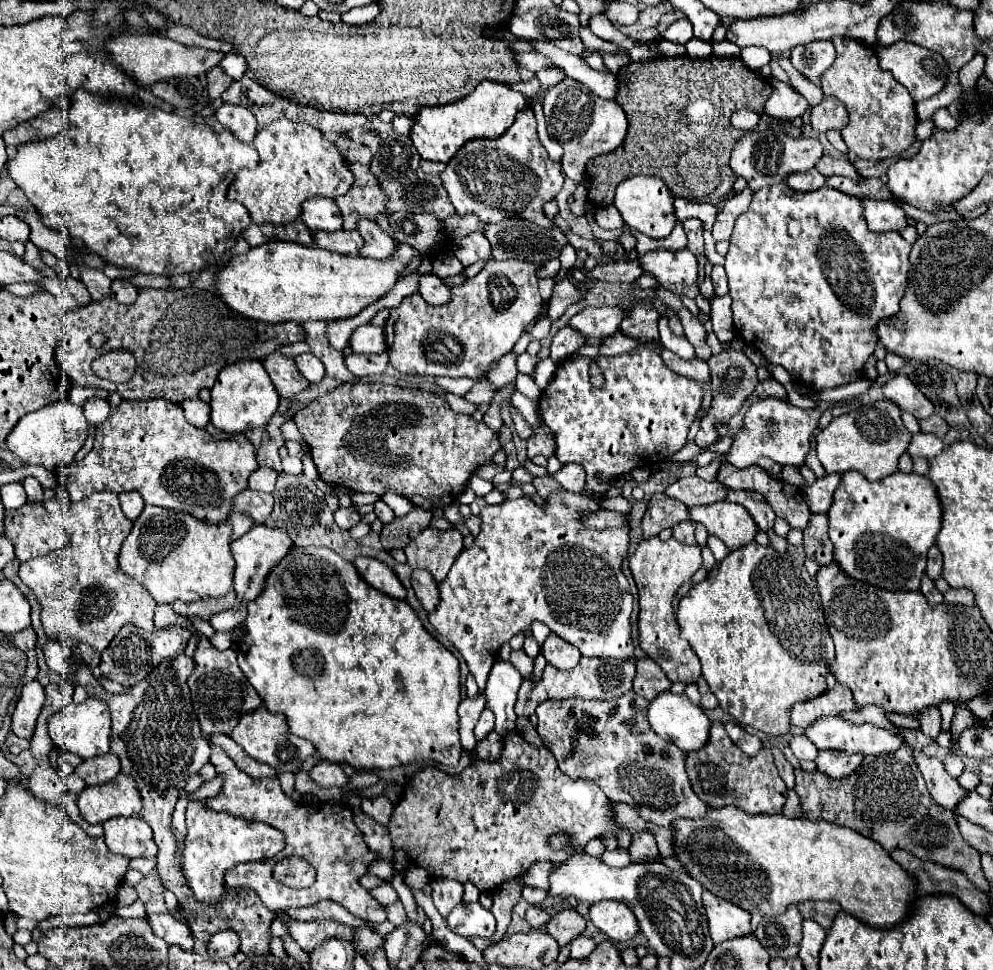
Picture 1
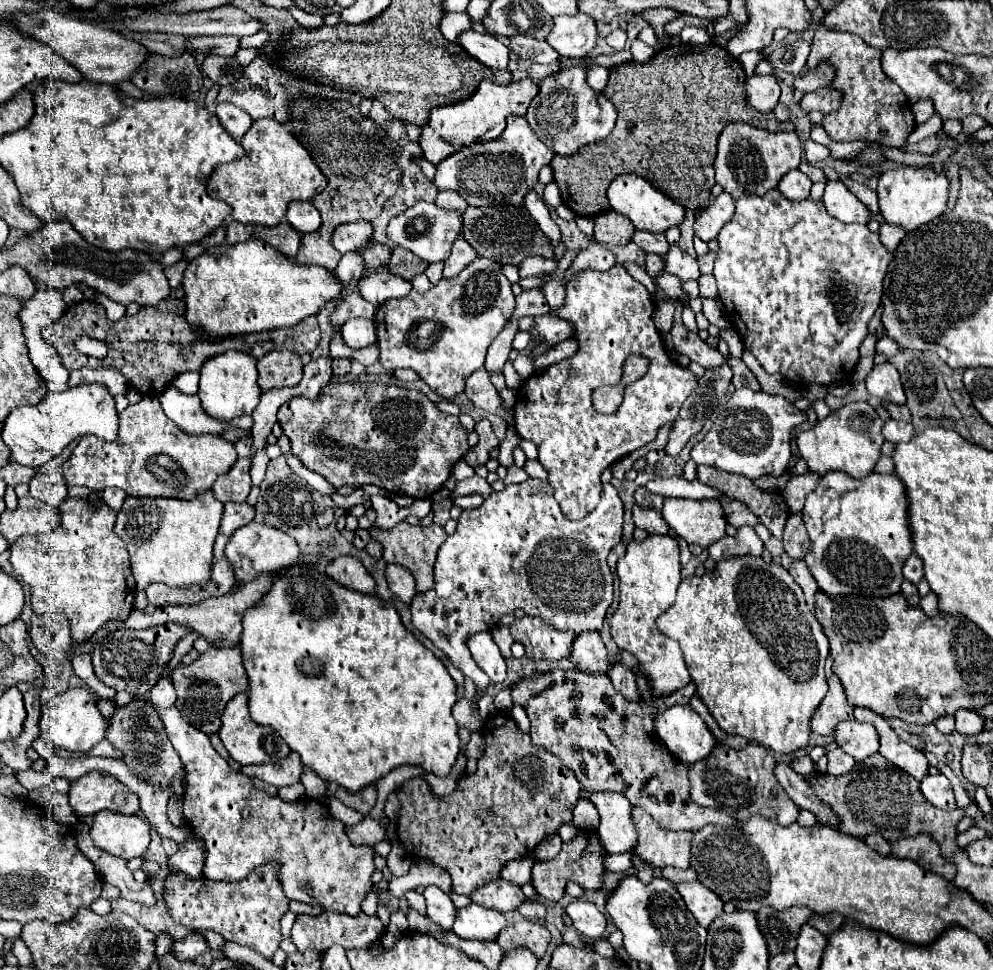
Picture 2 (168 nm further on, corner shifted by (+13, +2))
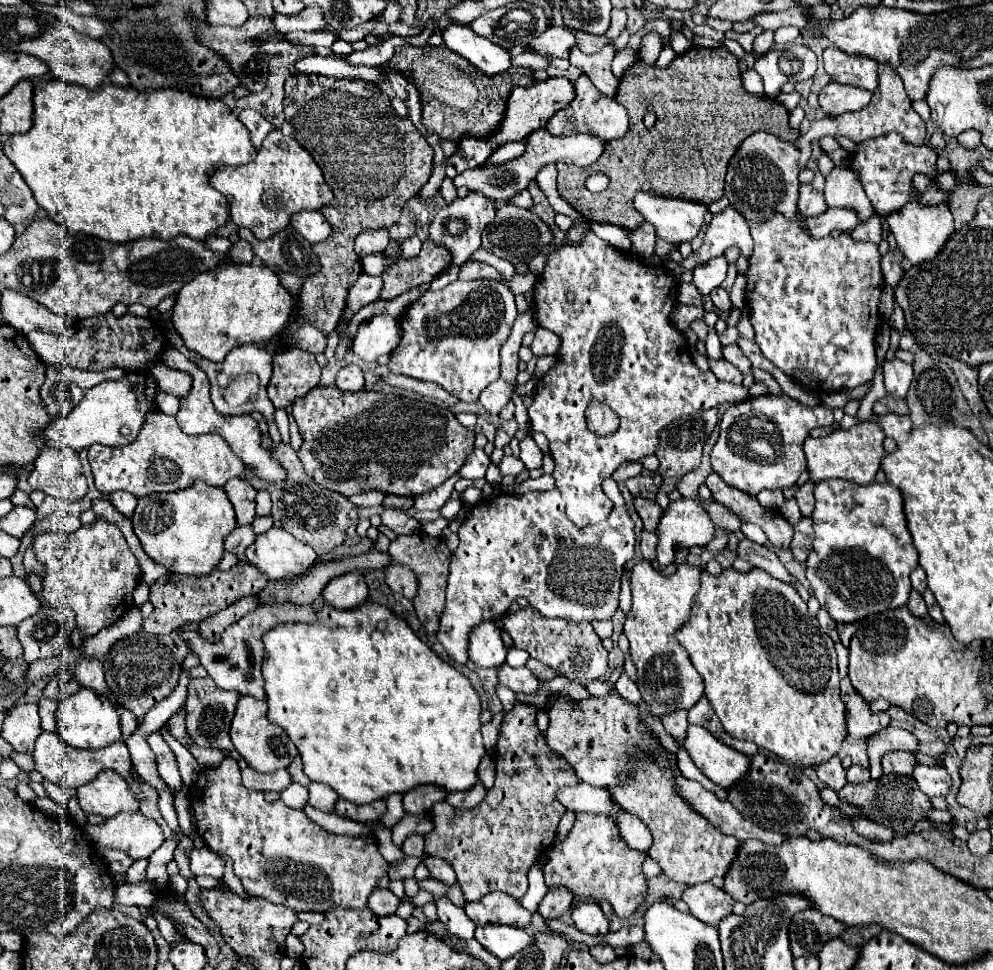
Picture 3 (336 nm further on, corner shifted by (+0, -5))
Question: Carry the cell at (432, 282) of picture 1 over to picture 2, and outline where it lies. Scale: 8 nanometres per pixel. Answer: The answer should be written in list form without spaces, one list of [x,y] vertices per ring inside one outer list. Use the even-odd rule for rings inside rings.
[[[382,271],[382,273],[372,273],[370,277],[362,277],[358,291],[366,301],[380,307],[386,299],[408,295],[412,291],[412,285],[402,277],[394,277],[392,273]]]

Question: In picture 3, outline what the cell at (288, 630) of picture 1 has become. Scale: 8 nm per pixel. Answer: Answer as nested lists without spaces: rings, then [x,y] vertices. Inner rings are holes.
[[[371,602],[371,606],[357,606],[353,610],[337,610],[325,604],[315,610],[315,616],[317,620],[313,624],[301,624],[301,622],[279,624],[263,636],[263,644],[265,644],[263,678],[265,678],[265,700],[269,706],[267,720],[281,726],[285,734],[293,740],[293,744],[297,746],[301,754],[305,774],[313,782],[329,784],[341,798],[351,800],[355,804],[371,804],[379,798],[387,798],[393,792],[407,792],[421,784],[443,786],[451,792],[469,790],[477,782],[477,766],[485,754],[481,732],[479,732],[481,700],[475,688],[471,686],[471,682],[461,672],[457,672],[453,666],[443,662],[427,644],[423,644],[401,616],[393,614],[389,608],[381,604]]]

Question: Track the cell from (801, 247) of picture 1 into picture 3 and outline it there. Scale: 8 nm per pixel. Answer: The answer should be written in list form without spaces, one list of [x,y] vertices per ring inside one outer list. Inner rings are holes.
[[[777,212],[773,218],[751,224],[755,248],[749,256],[749,268],[745,272],[745,304],[749,310],[749,320],[755,328],[755,342],[759,344],[763,356],[789,378],[811,388],[813,394],[851,390],[871,380],[877,366],[875,334],[881,324],[879,298],[885,286],[881,252],[877,244],[853,240],[847,232],[843,232],[839,238],[813,238],[805,226],[805,220],[807,218],[801,212],[797,212],[793,220]],[[841,324],[847,326],[851,336],[849,344],[845,346],[841,342]]]

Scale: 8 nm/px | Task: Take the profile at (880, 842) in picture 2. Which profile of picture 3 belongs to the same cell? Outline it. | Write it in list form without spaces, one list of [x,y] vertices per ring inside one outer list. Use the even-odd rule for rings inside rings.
[[[845,816],[849,820],[849,824],[853,826],[853,830],[863,836],[863,838],[869,838],[869,840],[878,840],[881,842],[890,841],[894,837],[894,832],[891,828],[881,826],[881,824],[875,824],[871,820],[865,820],[865,818],[851,818],[851,816]]]

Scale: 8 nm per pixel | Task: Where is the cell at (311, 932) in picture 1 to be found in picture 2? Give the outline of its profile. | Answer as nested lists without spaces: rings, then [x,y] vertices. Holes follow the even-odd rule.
[[[322,911],[318,917],[312,915],[298,915],[292,927],[292,941],[298,947],[298,951],[314,951],[314,953],[326,953],[326,949],[330,949],[332,945],[340,945],[344,949],[352,949],[352,947],[366,947],[376,943],[382,935],[384,935],[386,927],[384,923],[376,917],[376,915],[364,915],[358,913],[356,917],[344,915],[344,913],[334,913],[334,911]]]

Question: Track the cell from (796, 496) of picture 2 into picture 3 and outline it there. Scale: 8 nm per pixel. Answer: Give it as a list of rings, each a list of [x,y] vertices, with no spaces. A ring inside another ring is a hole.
[[[809,480],[809,482],[803,484],[803,486],[797,490],[797,494],[795,494],[795,500],[797,500],[799,510],[801,510],[803,516],[811,516],[811,512],[813,512],[813,508],[815,508],[815,494],[813,494],[813,490],[815,490],[815,482]]]

